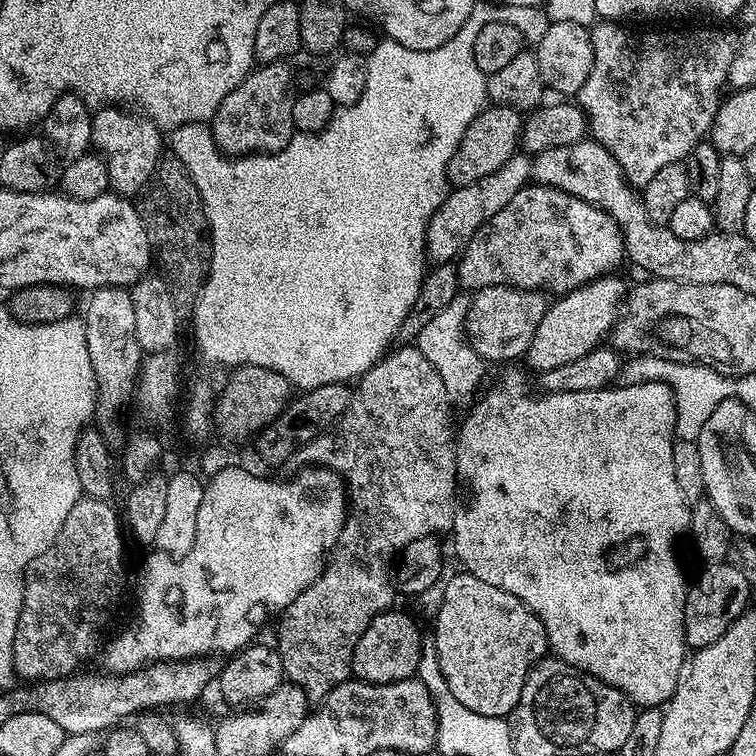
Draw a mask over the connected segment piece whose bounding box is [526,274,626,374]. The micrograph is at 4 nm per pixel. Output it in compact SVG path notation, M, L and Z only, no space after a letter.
M616 274L599 276L586 286L568 292L565 296L553 299L548 305L538 330L534 330L534 339L530 341L526 363L536 374L554 370L571 360L590 354L605 343L604 335L617 327L622 305L626 300L626 287Z

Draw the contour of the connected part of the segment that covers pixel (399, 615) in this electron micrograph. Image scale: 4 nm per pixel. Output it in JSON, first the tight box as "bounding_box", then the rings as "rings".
{"bounding_box":[351,610,420,684],"rings":[[[389,610],[379,612],[366,626],[358,646],[352,651],[351,675],[367,684],[389,684],[399,680],[411,680],[417,675],[420,667],[420,628],[404,612]]]}

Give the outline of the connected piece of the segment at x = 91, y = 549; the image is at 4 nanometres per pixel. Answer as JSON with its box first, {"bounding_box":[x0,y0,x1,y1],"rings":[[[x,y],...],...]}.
{"bounding_box":[14,500,124,682],"rings":[[[77,500],[56,541],[29,566],[24,575],[22,614],[14,638],[15,673],[21,681],[43,682],[73,675],[79,669],[76,667],[83,660],[90,659],[96,647],[97,652],[101,647],[104,631],[112,620],[112,611],[124,588],[124,536],[120,533],[120,520],[112,506],[106,500]]]}

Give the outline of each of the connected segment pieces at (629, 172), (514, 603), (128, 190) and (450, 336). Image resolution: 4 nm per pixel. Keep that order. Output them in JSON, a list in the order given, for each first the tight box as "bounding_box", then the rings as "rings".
[{"bounding_box":[574,22,738,186],"rings":[[[600,22],[591,29],[594,62],[590,66],[590,78],[586,78],[586,82],[576,93],[574,100],[580,105],[584,117],[588,120],[591,139],[597,140],[602,146],[606,146],[606,150],[614,154],[629,184],[643,186],[650,182],[650,178],[654,178],[654,174],[658,174],[658,170],[662,170],[662,166],[681,163],[688,157],[694,145],[701,143],[709,135],[712,119],[716,116],[716,109],[720,107],[722,93],[725,91],[723,88],[726,88],[728,84],[728,75],[738,51],[738,40],[735,35],[732,37],[730,33],[723,32],[720,28],[700,28],[693,36],[686,37],[684,41],[671,36],[668,32],[648,32],[640,40],[638,33],[627,32],[626,29],[620,27],[624,26],[616,22]]]},{"bounding_box":[436,572,549,717],"rings":[[[468,572],[452,576],[442,588],[436,624],[436,657],[450,694],[474,714],[511,717],[528,672],[549,655],[542,622],[514,594],[482,582]]]},{"bounding_box":[92,108,162,198],"rings":[[[104,108],[101,112],[98,110],[92,112],[92,148],[108,163],[108,182],[111,191],[127,198],[135,197],[135,192],[145,191],[146,185],[151,181],[152,173],[156,171],[156,165],[162,159],[162,153],[160,153],[161,129],[139,111],[131,111],[123,112],[120,108]]]},{"bounding_box":[414,294,486,406],"rings":[[[457,294],[449,304],[442,306],[442,310],[438,310],[438,314],[431,318],[426,326],[423,326],[414,341],[415,347],[420,349],[426,362],[430,362],[434,370],[438,370],[438,378],[442,378],[442,386],[446,386],[448,401],[453,406],[460,406],[460,404],[468,406],[477,399],[481,391],[480,383],[484,380],[484,368],[486,368],[485,360],[474,351],[468,337],[464,334],[469,303],[467,295]]]}]

